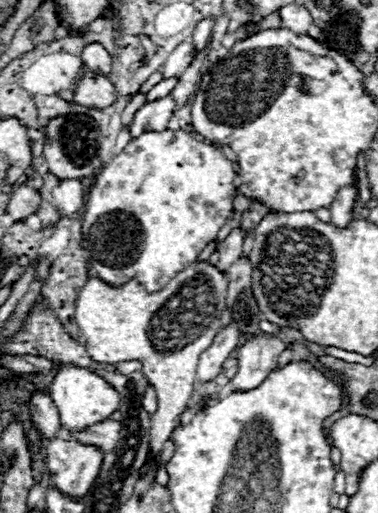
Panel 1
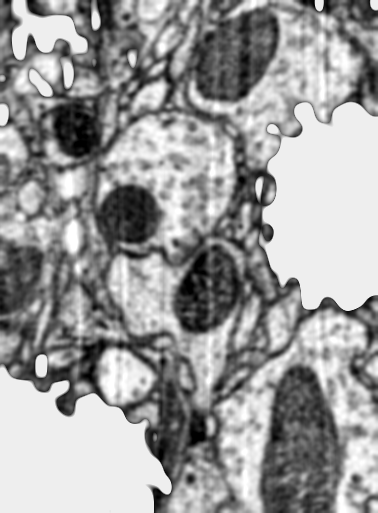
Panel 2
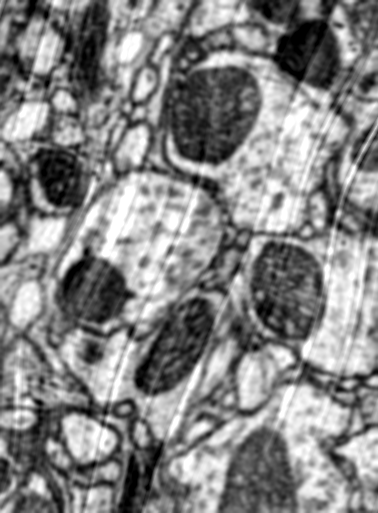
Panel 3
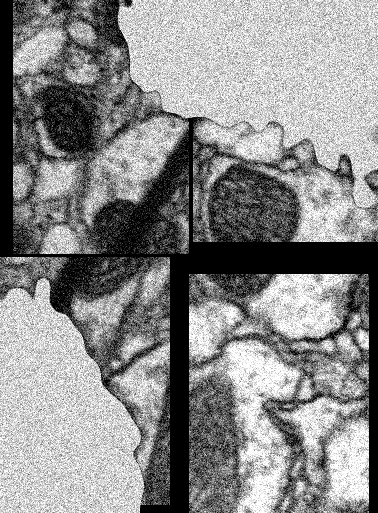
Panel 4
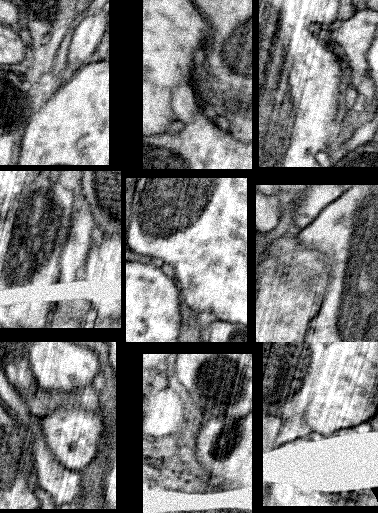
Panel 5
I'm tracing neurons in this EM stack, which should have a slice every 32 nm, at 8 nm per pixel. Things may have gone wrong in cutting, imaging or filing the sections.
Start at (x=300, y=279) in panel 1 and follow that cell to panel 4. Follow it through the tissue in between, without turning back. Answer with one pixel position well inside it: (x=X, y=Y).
(x=306, y=232)

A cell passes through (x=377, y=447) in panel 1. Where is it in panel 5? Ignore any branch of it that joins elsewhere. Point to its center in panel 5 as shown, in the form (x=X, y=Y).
(x=357, y=36)

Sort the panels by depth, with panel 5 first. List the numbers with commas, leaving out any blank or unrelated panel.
5, 4, 3, 2, 1

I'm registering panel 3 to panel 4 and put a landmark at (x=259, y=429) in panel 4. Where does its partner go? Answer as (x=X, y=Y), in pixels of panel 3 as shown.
(x=315, y=466)

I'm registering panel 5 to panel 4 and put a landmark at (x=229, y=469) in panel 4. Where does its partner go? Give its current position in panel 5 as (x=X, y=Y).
(x=284, y=94)

